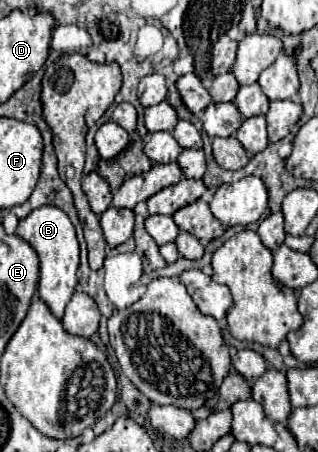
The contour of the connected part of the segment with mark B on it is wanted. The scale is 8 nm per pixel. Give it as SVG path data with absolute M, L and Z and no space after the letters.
M42 205L40 209L34 209L28 217L20 219L16 235L26 239L40 257L40 281L38 281L38 293L40 299L52 309L52 313L62 319L64 307L68 305L78 277L78 265L80 265L80 245L76 239L76 231L72 221L62 209L56 209L54 205Z

